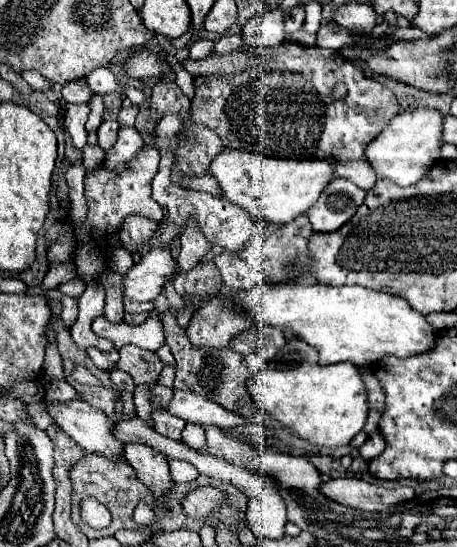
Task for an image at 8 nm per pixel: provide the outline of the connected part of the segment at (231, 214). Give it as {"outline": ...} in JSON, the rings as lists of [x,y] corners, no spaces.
{"outline":[[[165,147],[161,151],[161,163],[159,163],[159,173],[153,179],[153,199],[167,209],[167,217],[165,221],[159,223],[159,233],[157,233],[157,243],[169,247],[171,241],[175,239],[177,233],[185,231],[187,219],[195,217],[199,221],[201,231],[207,235],[207,239],[213,245],[219,245],[223,249],[229,251],[239,251],[253,235],[261,233],[257,221],[253,219],[253,215],[249,215],[245,209],[237,207],[235,203],[223,199],[223,197],[213,197],[209,193],[201,193],[201,191],[193,191],[193,189],[183,189],[175,183],[171,183],[171,171],[173,171],[173,163],[175,163],[175,151],[171,147]]]}

